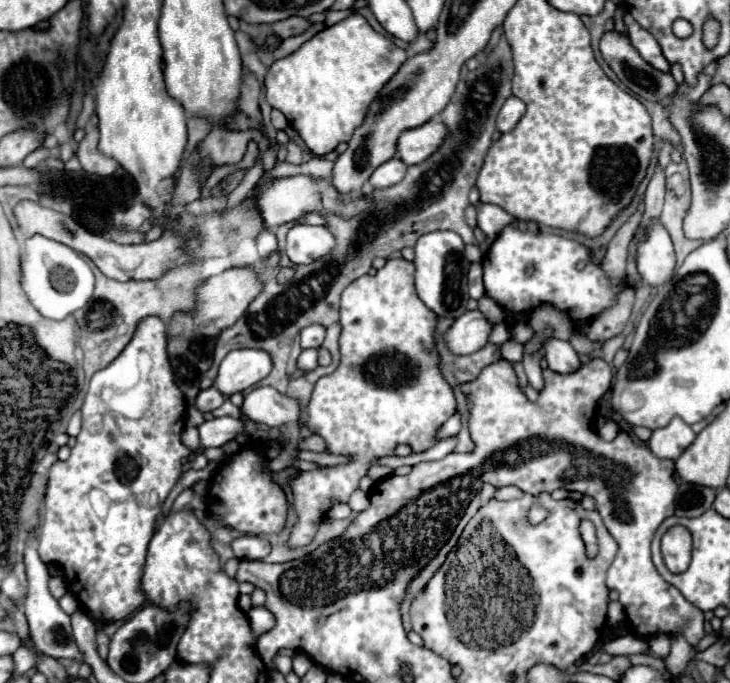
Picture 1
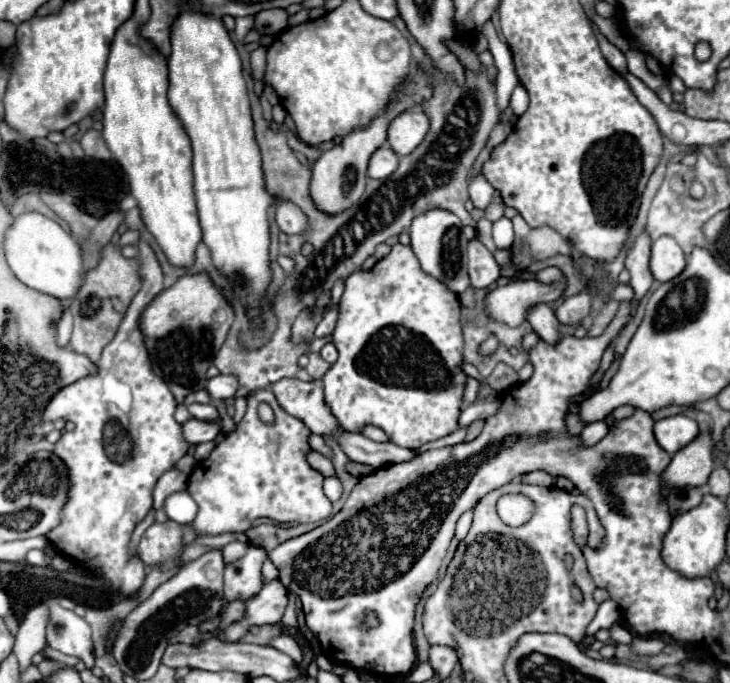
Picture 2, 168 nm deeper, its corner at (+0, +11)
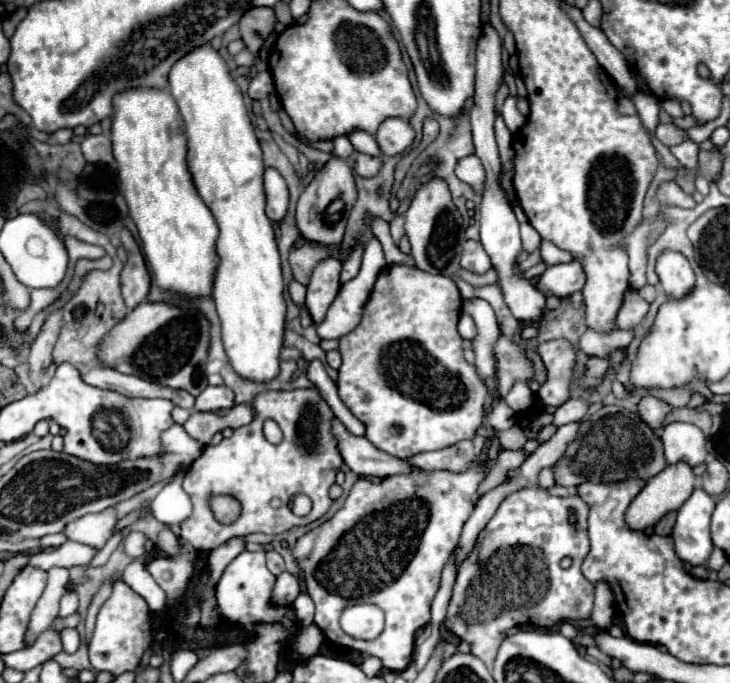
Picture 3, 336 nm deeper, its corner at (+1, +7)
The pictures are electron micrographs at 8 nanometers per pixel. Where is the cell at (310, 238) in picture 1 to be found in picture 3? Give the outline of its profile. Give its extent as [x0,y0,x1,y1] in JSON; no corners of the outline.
[264,169,288,221]

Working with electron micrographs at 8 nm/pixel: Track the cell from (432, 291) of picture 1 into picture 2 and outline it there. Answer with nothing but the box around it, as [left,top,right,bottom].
[409,209,469,295]

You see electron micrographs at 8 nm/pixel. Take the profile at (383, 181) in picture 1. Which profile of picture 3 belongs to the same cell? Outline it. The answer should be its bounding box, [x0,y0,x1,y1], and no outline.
[354,153,382,177]

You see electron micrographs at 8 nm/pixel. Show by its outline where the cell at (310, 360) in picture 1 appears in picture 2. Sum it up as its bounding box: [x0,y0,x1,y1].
[315,307,337,339]

